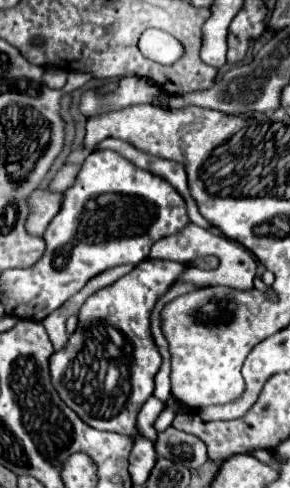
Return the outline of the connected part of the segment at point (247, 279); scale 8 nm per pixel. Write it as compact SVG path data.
M227 238L227 252L221 258L217 270L205 272L195 266L187 266L177 282L191 284L199 288L199 284L223 284L238 290L254 288L257 260L244 246Z

